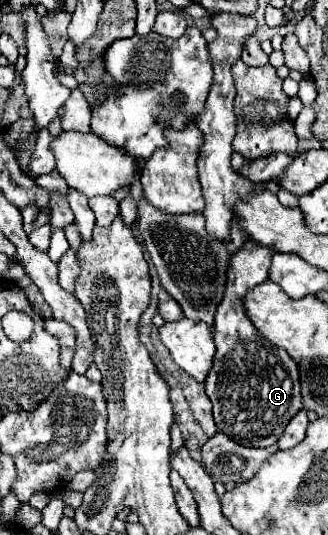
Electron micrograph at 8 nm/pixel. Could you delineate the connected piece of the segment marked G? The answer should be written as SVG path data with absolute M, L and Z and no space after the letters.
M249 239L245 247L231 257L227 291L215 313L217 317L213 325L217 353L205 379L217 429L247 447L269 447L277 443L289 419L293 419L303 407L297 363L283 349L261 337L261 333L251 325L251 321L247 321L247 315L243 313L243 297L247 289L267 279L271 253L271 249L255 245L255 241Z

